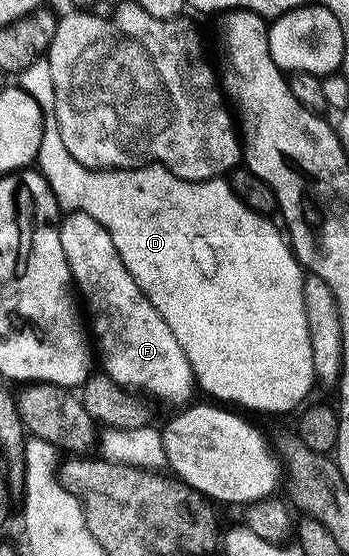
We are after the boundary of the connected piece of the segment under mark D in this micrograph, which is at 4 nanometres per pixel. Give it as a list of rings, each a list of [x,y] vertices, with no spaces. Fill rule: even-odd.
[[[53,120],[45,123],[36,166],[50,185],[50,191],[54,193],[54,199],[58,201],[58,205],[63,211],[92,216],[92,220],[99,222],[110,233],[116,244],[116,252],[120,252],[120,260],[124,260],[128,272],[132,272],[136,284],[140,284],[144,296],[148,296],[148,300],[154,305],[156,312],[160,312],[160,316],[164,316],[164,320],[168,324],[168,328],[172,328],[176,340],[180,340],[180,348],[184,348],[184,356],[188,356],[199,387],[222,386],[223,396],[235,398],[243,406],[243,408],[241,407],[243,411],[294,409],[297,411],[303,405],[301,402],[313,392],[314,388],[316,389],[312,342],[309,340],[308,316],[305,315],[304,284],[307,275],[304,273],[303,264],[295,258],[293,249],[284,237],[283,231],[281,229],[278,231],[269,217],[262,217],[256,211],[250,210],[245,202],[234,194],[229,181],[185,182],[171,170],[155,165],[142,166],[138,170],[88,170],[64,148],[58,124]]]

